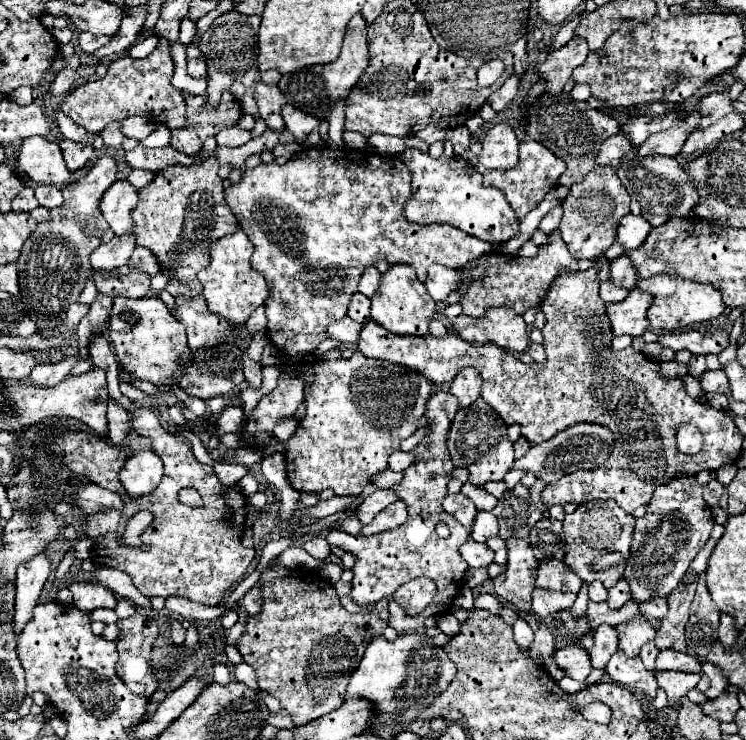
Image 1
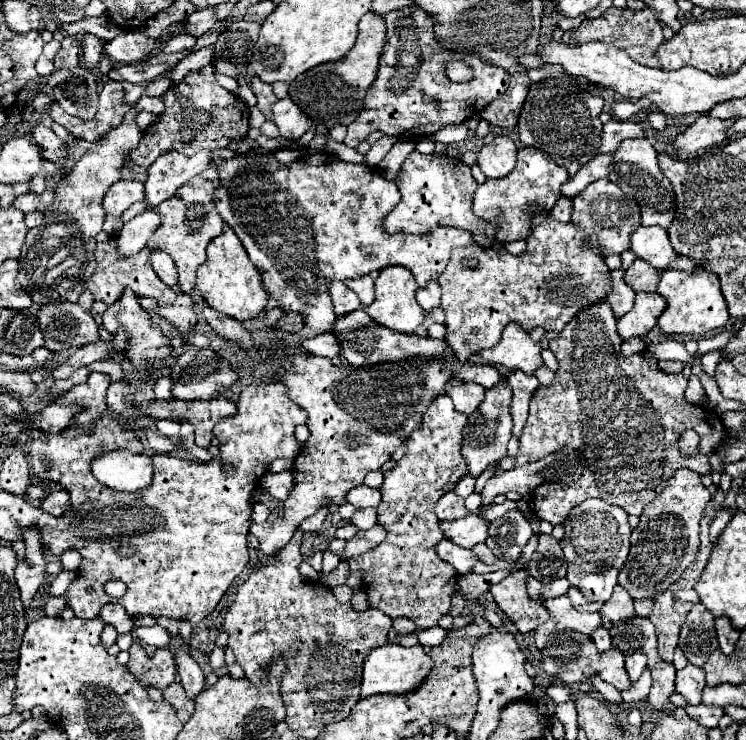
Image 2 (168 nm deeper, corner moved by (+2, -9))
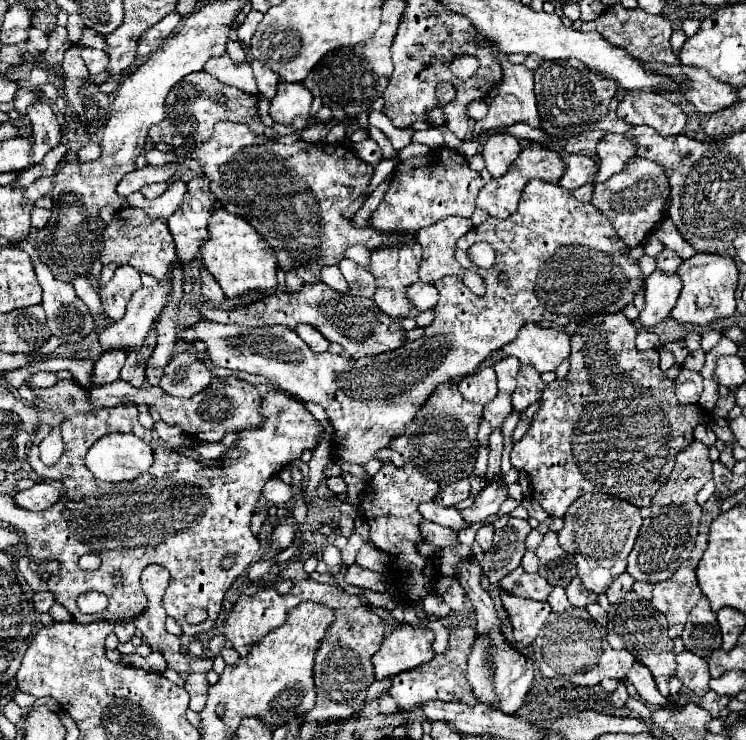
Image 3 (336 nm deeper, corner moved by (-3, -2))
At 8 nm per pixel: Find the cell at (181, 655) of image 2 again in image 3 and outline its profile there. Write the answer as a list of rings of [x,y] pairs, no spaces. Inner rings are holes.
[[[204,673],[188,675],[184,687],[190,693],[190,709],[200,713],[206,705],[206,693],[208,693],[208,687],[210,687],[208,681],[206,681],[206,675]]]

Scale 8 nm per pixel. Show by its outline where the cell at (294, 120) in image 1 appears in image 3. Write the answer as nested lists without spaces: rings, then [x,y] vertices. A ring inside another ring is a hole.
[[[280,83],[276,97],[270,101],[270,115],[276,123],[292,123],[298,115],[308,115],[312,93],[302,83]]]

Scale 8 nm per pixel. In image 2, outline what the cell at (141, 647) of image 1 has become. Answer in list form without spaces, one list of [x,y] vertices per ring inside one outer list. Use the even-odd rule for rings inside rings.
[[[135,640],[129,648],[129,654],[131,658],[127,662],[127,670],[141,684],[145,684],[147,690],[157,688],[163,692],[169,684],[175,682],[177,666],[173,664],[173,652],[169,648],[157,648],[147,654],[143,644]]]

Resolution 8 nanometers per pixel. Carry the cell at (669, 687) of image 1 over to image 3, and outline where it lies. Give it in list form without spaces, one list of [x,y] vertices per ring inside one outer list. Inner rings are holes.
[[[634,591],[626,593],[626,597],[618,605],[610,605],[608,609],[608,643],[614,649],[626,649],[634,655],[634,659],[646,665],[660,689],[662,695],[668,695],[668,679],[676,673],[674,661],[674,641],[666,633],[666,617],[654,609],[654,605]]]

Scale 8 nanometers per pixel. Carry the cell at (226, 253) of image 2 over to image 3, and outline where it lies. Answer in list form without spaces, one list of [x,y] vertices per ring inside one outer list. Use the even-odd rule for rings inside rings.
[[[216,207],[210,221],[210,239],[202,245],[202,263],[220,283],[226,297],[234,299],[246,291],[266,291],[276,285],[278,261],[270,245],[266,245],[264,237],[242,217],[228,213],[224,207]]]

